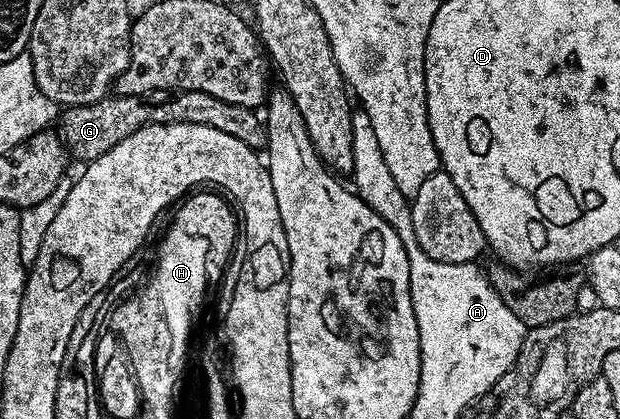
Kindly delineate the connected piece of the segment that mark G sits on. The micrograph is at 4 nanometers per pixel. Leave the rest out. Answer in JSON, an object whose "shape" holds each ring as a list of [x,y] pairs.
{"shape":[[[156,90],[143,92],[139,96],[127,96],[114,93],[100,102],[86,106],[75,106],[66,109],[59,118],[60,137],[65,143],[66,151],[88,164],[95,161],[103,152],[115,148],[119,140],[127,140],[131,132],[151,124],[207,124],[207,128],[219,128],[219,132],[227,132],[227,136],[235,136],[235,140],[243,140],[253,150],[265,150],[265,123],[257,110],[243,108],[239,104],[227,104],[227,100],[219,100],[207,92],[194,90]]]}

